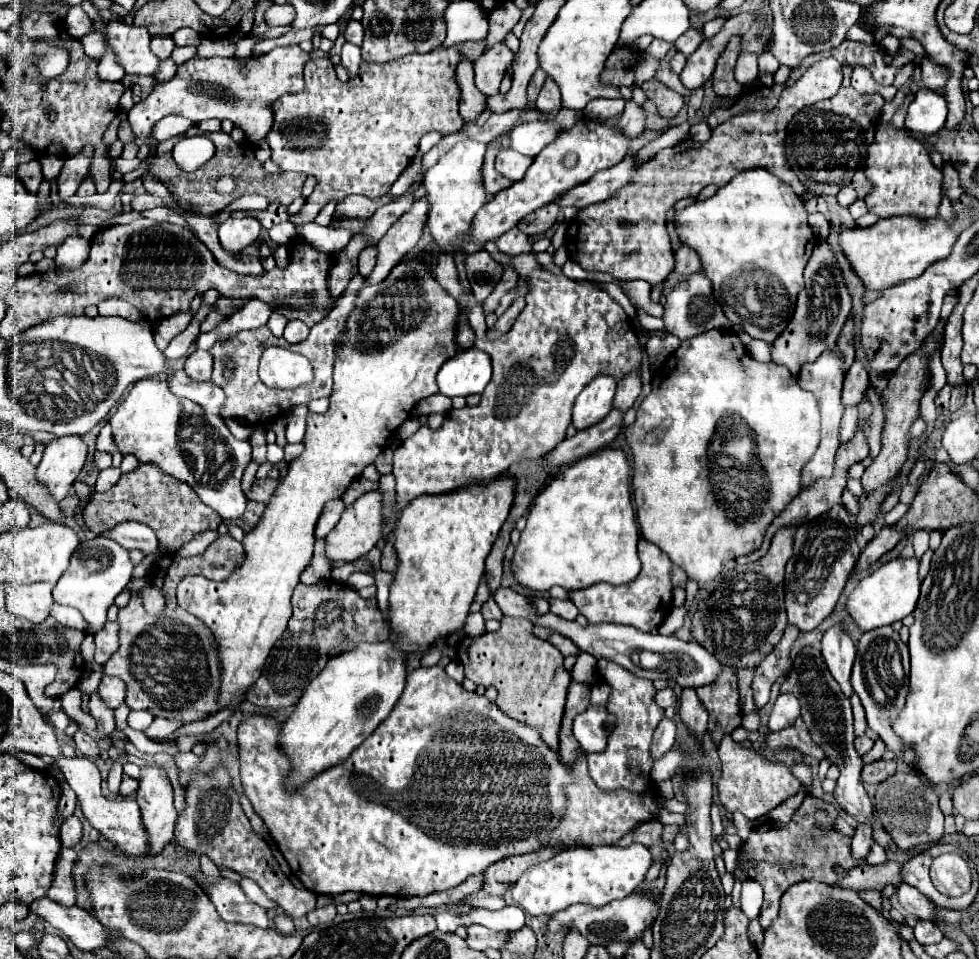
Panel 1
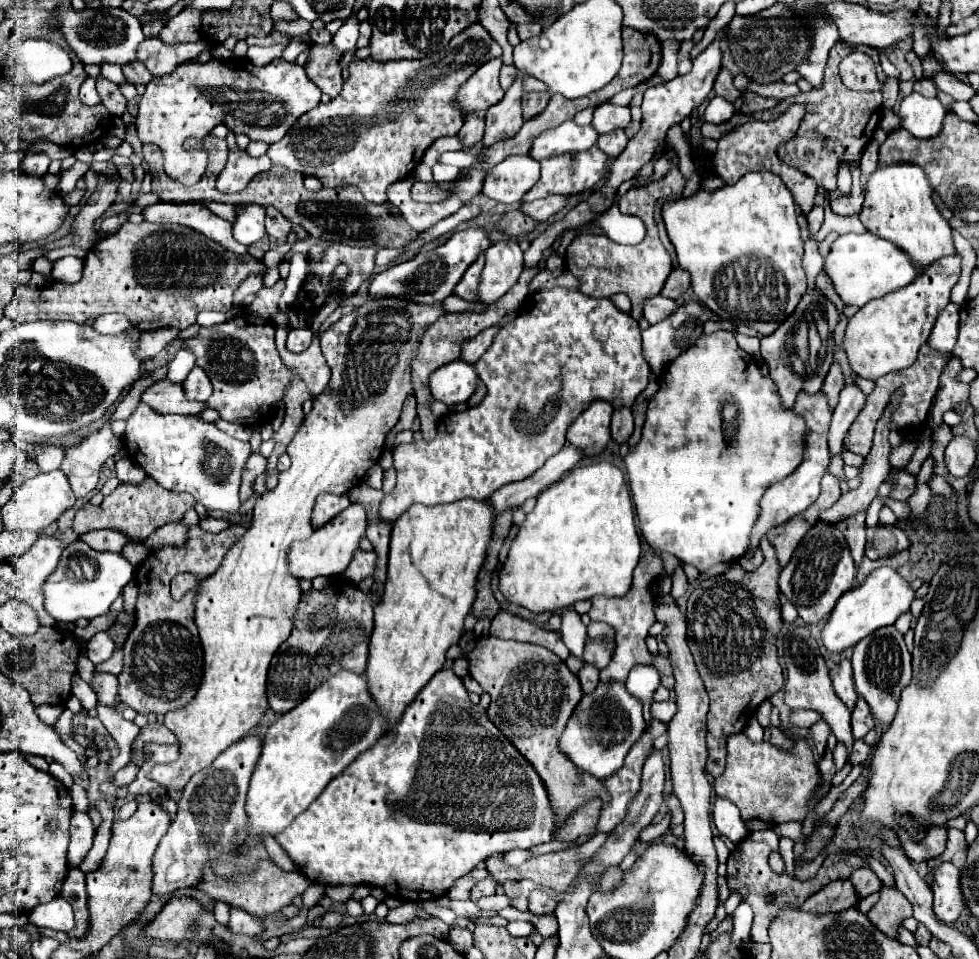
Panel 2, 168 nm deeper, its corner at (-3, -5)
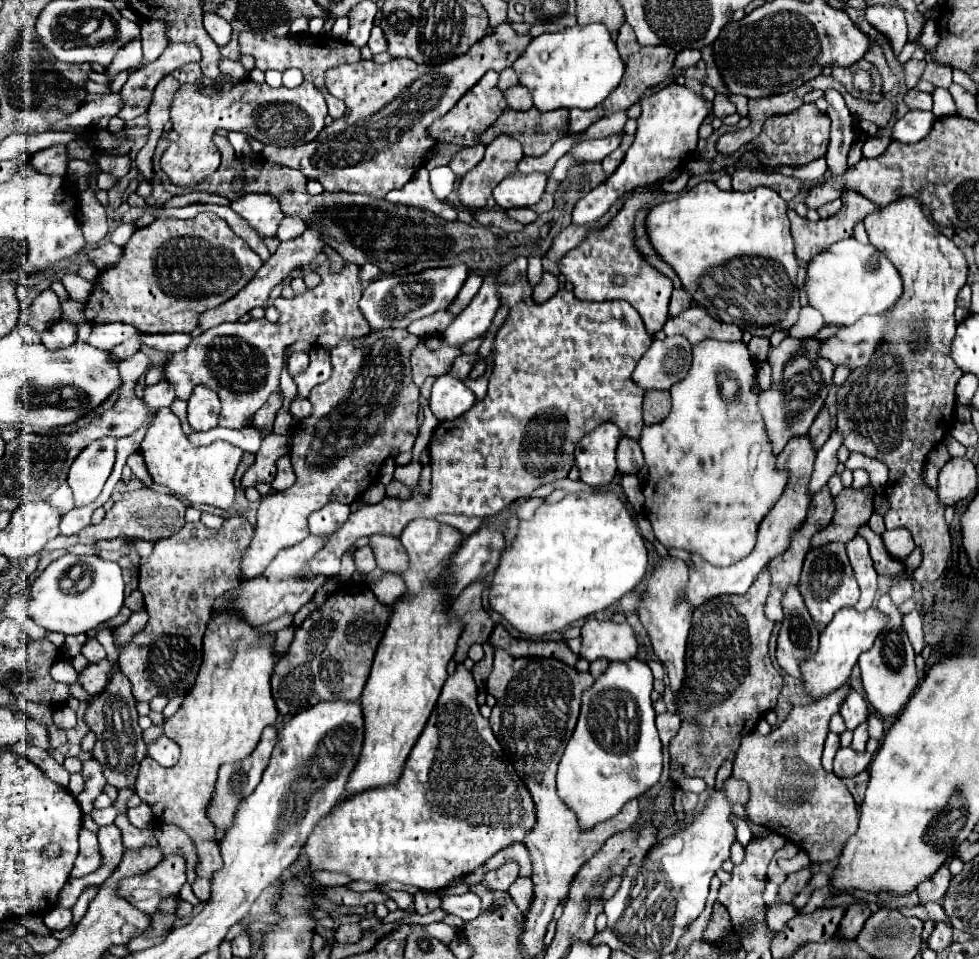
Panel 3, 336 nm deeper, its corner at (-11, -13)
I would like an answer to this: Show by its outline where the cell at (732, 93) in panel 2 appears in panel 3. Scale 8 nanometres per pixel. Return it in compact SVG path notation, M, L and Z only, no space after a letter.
M717 94L713 100L713 112L715 112L715 116L725 118L725 116L735 112L735 104L729 100L727 94Z

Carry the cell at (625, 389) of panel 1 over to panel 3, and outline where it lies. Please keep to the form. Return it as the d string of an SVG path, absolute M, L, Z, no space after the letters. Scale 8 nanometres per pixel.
M623 436L617 446L617 466L621 474L637 474L643 466L643 452L637 440Z

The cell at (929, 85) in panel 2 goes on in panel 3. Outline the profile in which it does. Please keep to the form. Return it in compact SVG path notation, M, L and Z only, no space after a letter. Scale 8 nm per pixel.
M917 88L909 90L909 94L905 96L905 102L911 110L931 110L933 108L933 96L927 92L919 92Z

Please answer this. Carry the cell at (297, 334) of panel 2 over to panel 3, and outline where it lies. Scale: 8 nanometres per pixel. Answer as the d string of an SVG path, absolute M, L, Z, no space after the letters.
M293 352L287 362L289 374L293 376L295 372L303 372L307 368L307 364L309 364L309 352Z

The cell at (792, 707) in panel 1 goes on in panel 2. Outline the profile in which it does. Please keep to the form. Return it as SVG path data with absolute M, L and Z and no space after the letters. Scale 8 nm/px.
M793 710L793 714L791 714L791 722L799 728L809 728L817 720L821 720L821 716L819 716L819 712L813 712L813 710Z

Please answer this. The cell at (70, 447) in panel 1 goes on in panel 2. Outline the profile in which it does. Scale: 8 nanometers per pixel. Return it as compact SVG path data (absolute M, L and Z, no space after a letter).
M61 470L55 472L39 472L37 476L25 480L13 494L13 498L1 508L1 516L3 516L3 530L9 532L23 532L23 530L31 530L31 532L39 532L43 528L47 528L49 524L53 524L67 508L71 508L75 504L75 496L71 492L71 486L67 482L67 476Z

